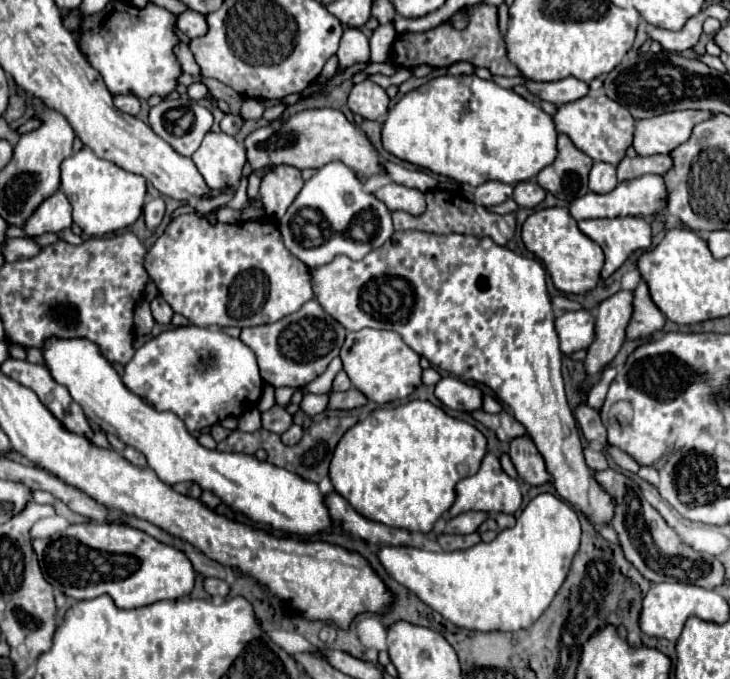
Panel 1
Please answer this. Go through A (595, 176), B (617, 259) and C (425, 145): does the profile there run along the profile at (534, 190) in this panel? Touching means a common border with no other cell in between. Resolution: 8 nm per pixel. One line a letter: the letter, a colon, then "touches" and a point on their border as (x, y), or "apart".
A: apart
B: apart
C: touches (525, 180)

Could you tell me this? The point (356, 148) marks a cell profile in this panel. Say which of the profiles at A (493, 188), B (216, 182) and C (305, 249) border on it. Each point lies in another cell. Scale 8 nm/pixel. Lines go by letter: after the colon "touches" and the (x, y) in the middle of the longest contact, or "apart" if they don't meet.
A: apart
B: touches (245, 151)
C: touches (344, 164)

